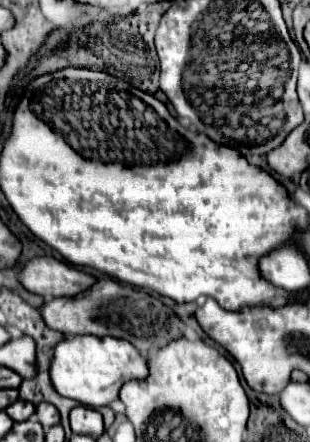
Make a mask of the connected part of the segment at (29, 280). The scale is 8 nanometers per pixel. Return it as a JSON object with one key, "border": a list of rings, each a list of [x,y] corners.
{"border":[[[35,256],[21,268],[19,282],[25,290],[51,300],[59,296],[75,296],[87,290],[95,278],[53,256]]]}

